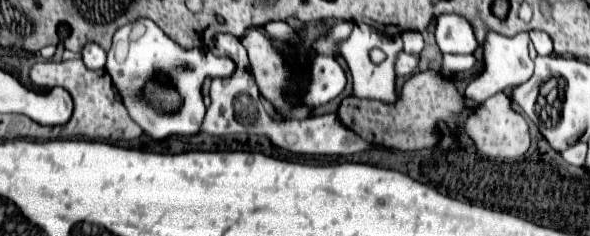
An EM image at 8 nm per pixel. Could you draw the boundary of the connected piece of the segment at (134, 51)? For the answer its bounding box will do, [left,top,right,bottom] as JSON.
[107,19,235,139]

